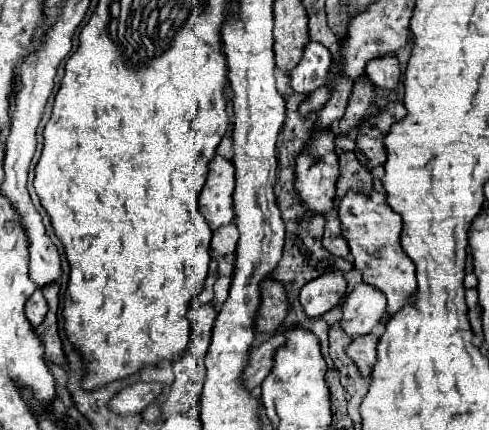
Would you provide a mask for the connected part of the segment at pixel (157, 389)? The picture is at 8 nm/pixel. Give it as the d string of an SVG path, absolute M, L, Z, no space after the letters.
M137 382L133 386L123 388L113 400L111 410L117 414L137 414L143 412L149 404L153 404L159 396L163 396L165 384L161 382Z

